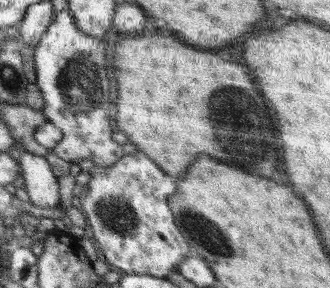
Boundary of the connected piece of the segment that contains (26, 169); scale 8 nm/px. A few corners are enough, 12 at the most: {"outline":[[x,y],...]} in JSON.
{"outline":[[44,156],[19,162],[24,189],[36,207],[60,202],[58,177]]}

